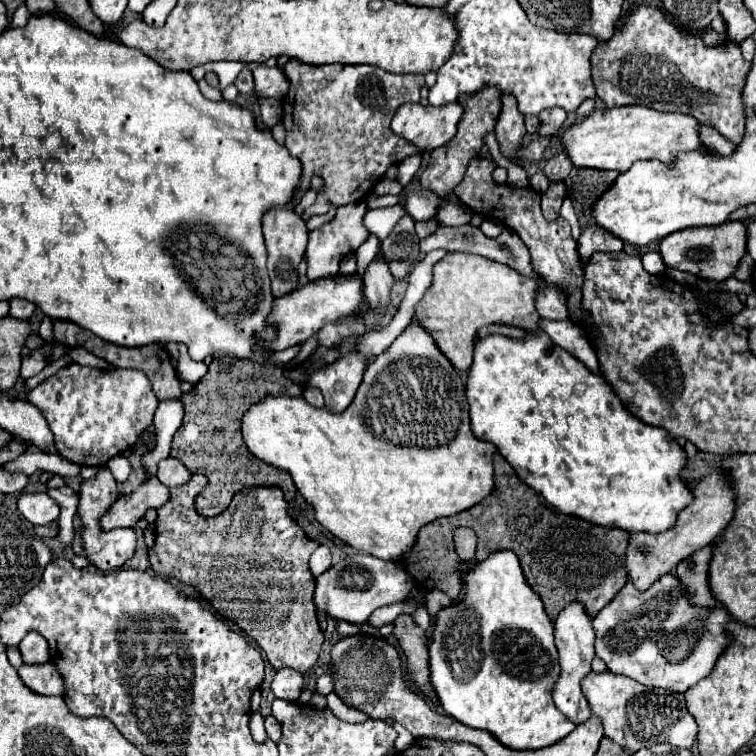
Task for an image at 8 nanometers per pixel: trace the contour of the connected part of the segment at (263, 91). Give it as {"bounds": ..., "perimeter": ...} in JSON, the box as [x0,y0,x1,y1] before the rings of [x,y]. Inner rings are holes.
{"bounds":[252,65,288,99],"perimeter":[[[258,65],[252,71],[252,77],[254,77],[254,91],[262,99],[268,99],[268,97],[280,99],[288,91],[288,79],[282,73],[282,69],[278,69],[278,67]]]}

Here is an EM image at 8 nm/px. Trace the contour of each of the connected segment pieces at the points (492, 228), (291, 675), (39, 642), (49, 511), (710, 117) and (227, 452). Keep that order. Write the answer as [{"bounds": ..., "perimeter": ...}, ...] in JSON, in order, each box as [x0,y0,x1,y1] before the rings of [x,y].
[{"bounds":[480,219,504,237],"perimeter":[[[485,219],[480,228],[486,233],[486,237],[498,237],[504,231],[502,223],[496,223],[492,219]]]},{"bounds":[272,669,304,703],"perimeter":[[[278,669],[276,677],[272,681],[272,693],[278,699],[286,699],[290,703],[300,699],[302,687],[304,687],[302,675],[298,671],[294,671],[294,669]]]},{"bounds":[18,631,50,665],"perimeter":[[[30,631],[18,645],[22,661],[26,665],[38,665],[38,663],[46,663],[50,661],[50,653],[48,653],[48,643],[42,635],[38,635],[36,631]]]},{"bounds":[18,493,60,525],"perimeter":[[[22,493],[18,509],[32,525],[48,525],[60,515],[60,505],[46,493]]]},{"bounds":[590,5,750,145],"perimeter":[[[630,5],[630,15],[624,21],[624,25],[616,27],[612,39],[594,47],[590,61],[596,93],[606,103],[606,107],[644,105],[658,111],[678,111],[684,115],[692,115],[700,123],[712,125],[734,145],[742,141],[746,125],[742,87],[746,73],[750,71],[750,63],[742,59],[738,43],[726,41],[726,45],[720,43],[716,47],[706,47],[698,35],[682,35],[682,31],[676,25],[664,19],[660,9],[650,5]]]},{"bounds":[172,355,302,517],"perimeter":[[[232,355],[216,357],[208,365],[204,379],[190,391],[182,395],[186,415],[182,427],[176,431],[172,441],[172,457],[180,459],[190,473],[202,473],[208,477],[206,489],[196,497],[196,511],[202,517],[214,517],[222,513],[232,497],[244,487],[280,487],[284,499],[294,501],[296,487],[286,471],[280,471],[268,463],[262,463],[242,443],[240,419],[252,403],[266,395],[290,395],[300,397],[302,387],[292,383],[282,375],[278,367],[264,367],[252,359],[238,359]]]}]

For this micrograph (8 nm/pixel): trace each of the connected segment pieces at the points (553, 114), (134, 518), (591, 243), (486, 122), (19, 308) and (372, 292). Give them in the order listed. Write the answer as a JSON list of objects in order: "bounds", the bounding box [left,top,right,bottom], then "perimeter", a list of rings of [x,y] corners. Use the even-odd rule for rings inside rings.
[{"bounds":[537,109,568,137],"perimeter":[[[546,109],[538,115],[540,125],[537,133],[543,137],[551,137],[557,135],[560,132],[560,128],[564,125],[568,113],[564,109]]]},{"bounds":[100,477,168,531],"perimeter":[[[150,477],[132,493],[118,497],[116,503],[100,519],[100,527],[102,531],[112,531],[118,527],[136,527],[136,523],[144,517],[148,509],[162,507],[168,497],[168,487],[158,483],[156,477]]]},{"bounds":[578,225,622,265],"perimeter":[[[588,225],[582,229],[580,239],[578,239],[578,255],[582,265],[586,265],[590,261],[590,255],[594,255],[596,251],[622,251],[622,241],[614,239],[614,235],[610,235],[610,231],[602,231],[594,225]]]},{"bounds":[420,87,500,199],"perimeter":[[[486,87],[486,91],[480,91],[478,95],[466,95],[466,99],[458,99],[458,103],[464,107],[464,115],[458,123],[458,133],[452,141],[448,141],[444,147],[438,147],[430,153],[430,163],[420,175],[422,187],[434,191],[440,199],[444,199],[460,181],[462,175],[474,155],[480,153],[482,149],[482,137],[494,129],[494,123],[500,113],[500,91],[498,87]]]},{"bounds":[10,297,36,319],"perimeter":[[[20,297],[10,299],[10,315],[16,319],[30,319],[34,315],[34,309],[36,305],[26,299],[20,299]]]},{"bounds":[362,257,394,311],"perimeter":[[[384,257],[374,259],[368,265],[362,281],[364,281],[362,291],[366,301],[376,309],[386,311],[386,305],[390,301],[390,287],[394,283],[394,277],[390,275],[390,267],[386,267],[386,259]]]}]

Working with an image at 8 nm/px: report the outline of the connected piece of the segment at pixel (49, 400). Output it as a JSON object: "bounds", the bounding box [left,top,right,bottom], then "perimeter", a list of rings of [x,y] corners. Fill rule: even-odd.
{"bounds":[28,363,158,467],"perimeter":[[[70,363],[54,377],[42,381],[28,393],[28,401],[46,417],[56,439],[56,451],[72,463],[94,467],[104,467],[114,455],[134,447],[138,435],[152,427],[152,417],[158,407],[150,381],[142,371],[102,371],[78,363]]]}

